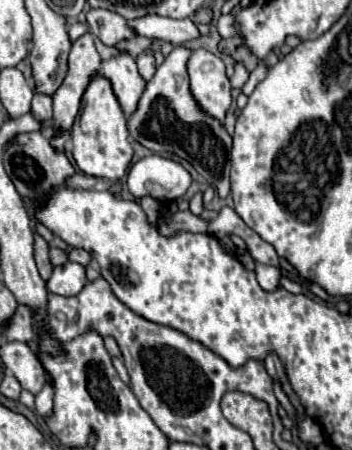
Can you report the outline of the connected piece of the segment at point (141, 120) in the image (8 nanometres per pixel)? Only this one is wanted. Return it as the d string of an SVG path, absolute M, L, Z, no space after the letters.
M175 47L157 67L155 77L147 83L147 89L137 105L137 111L127 121L129 133L133 141L139 141L153 153L175 153L181 159L193 163L193 167L217 189L221 197L229 195L229 153L231 153L231 135L225 131L219 119L205 115L193 93L189 91L189 73L187 61L191 57L191 49Z

